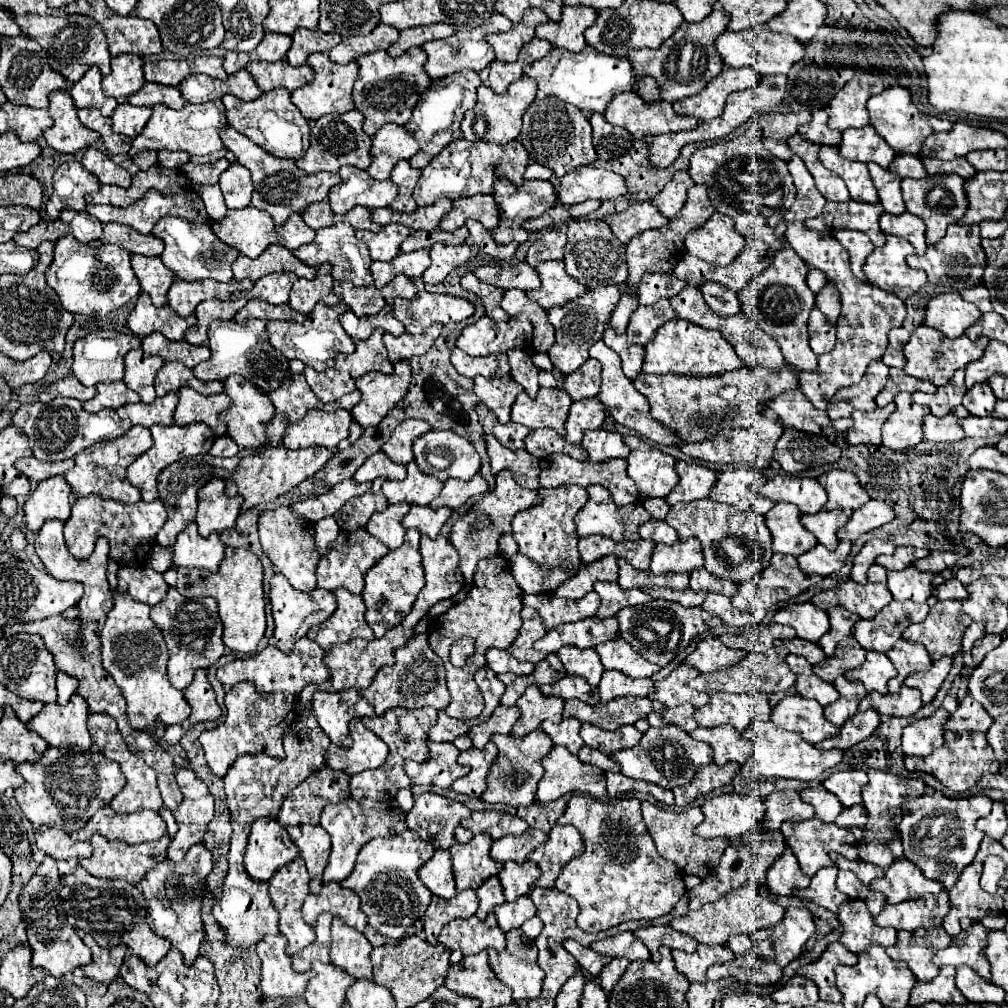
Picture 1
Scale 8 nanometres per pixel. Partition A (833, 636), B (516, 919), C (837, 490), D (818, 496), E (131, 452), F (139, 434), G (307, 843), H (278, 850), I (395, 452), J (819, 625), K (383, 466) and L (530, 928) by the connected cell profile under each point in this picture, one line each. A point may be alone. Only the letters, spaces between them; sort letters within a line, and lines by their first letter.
A
B
C
D
E F
G
H
I
J
K
L

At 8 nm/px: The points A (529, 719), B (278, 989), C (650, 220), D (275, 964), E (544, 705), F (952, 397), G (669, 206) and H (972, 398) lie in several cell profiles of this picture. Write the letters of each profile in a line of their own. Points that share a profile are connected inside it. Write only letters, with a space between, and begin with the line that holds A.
A E
B D
C
F
G
H

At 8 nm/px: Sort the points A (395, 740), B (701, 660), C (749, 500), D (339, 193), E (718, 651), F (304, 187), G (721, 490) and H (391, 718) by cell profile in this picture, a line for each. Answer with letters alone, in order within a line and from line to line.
A H
B E
C G
D
F

